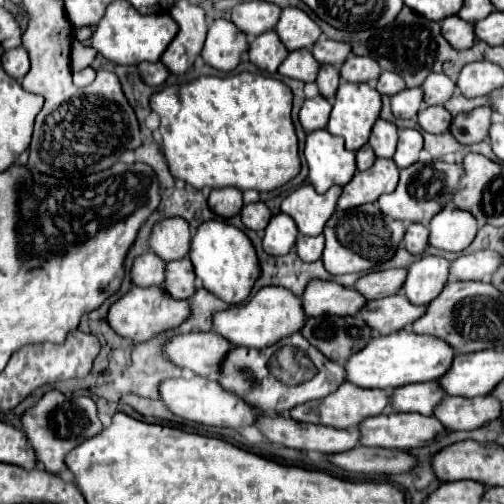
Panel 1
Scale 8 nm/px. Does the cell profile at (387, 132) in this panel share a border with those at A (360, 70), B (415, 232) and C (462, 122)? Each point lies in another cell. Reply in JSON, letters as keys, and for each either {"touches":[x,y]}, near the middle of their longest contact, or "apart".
{"A":"apart","B":"apart","C":"apart"}

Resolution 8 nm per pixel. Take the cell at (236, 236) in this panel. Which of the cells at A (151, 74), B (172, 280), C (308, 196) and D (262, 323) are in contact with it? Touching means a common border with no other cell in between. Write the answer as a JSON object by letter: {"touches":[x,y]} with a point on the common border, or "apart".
{"A":"apart","B":{"touches":[193,269]},"C":"apart","D":{"touches":[240,302]}}

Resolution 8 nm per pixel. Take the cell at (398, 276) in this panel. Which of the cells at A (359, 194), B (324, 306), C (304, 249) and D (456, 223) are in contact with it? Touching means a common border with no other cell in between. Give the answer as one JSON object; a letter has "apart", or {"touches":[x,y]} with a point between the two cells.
{"A":"apart","B":{"touches":[360,294]},"C":"apart","D":"apart"}

